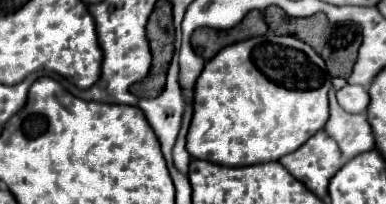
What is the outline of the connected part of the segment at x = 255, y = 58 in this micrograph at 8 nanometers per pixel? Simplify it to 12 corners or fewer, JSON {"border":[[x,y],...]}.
{"border":[[269,31],[195,83],[187,151],[229,167],[325,127],[325,61]]}

